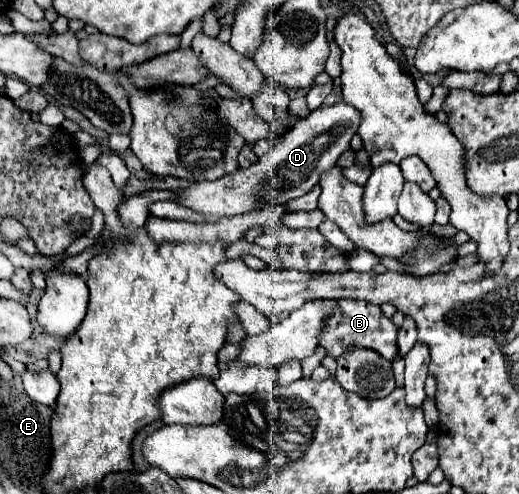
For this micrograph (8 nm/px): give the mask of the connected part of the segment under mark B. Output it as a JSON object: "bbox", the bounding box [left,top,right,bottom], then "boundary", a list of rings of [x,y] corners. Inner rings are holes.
{"bbox":[319,299,397,361],"boundary":[[[339,299],[339,311],[327,319],[325,329],[319,335],[319,345],[325,347],[333,357],[339,357],[351,345],[365,345],[387,361],[393,361],[397,359],[397,331],[397,325],[389,317],[385,317],[377,305],[357,299]]]}

